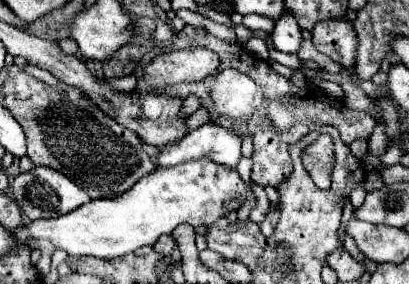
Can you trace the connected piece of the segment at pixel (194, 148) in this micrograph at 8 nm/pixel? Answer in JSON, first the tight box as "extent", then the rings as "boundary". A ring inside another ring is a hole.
{"extent":[159,123,241,167],"boundary":[[[205,123],[203,127],[191,131],[183,141],[161,149],[159,167],[171,167],[201,157],[219,161],[221,165],[237,167],[241,159],[241,137],[231,129],[223,129],[215,123]]]}

